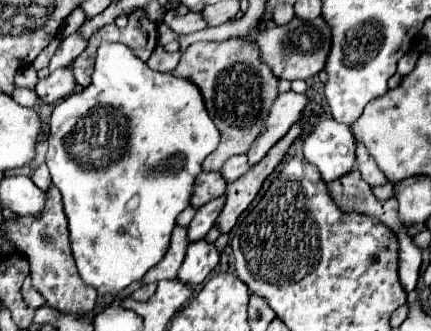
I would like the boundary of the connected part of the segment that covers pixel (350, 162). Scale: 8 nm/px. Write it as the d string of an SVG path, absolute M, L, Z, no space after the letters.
M334 119L320 121L304 139L304 157L318 167L326 183L350 173L356 163L356 141L350 127Z

